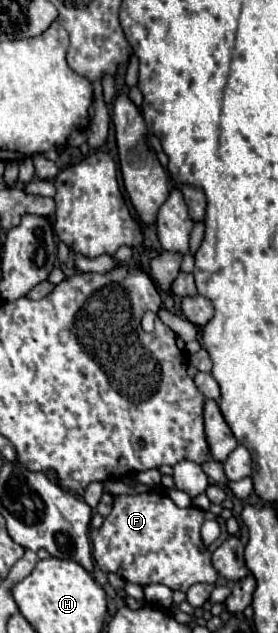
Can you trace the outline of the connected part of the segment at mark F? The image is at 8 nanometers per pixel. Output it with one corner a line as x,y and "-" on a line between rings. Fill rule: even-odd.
165,493
117,495
103,525
91,529
93,557
103,571
111,571
127,583
141,587
161,583
173,591
187,591
195,583
215,585
219,575
211,565
211,555
229,537
229,533
221,517
209,513
209,519
215,519
221,525
221,537
203,549
201,525
205,521
205,511
197,507
181,509

